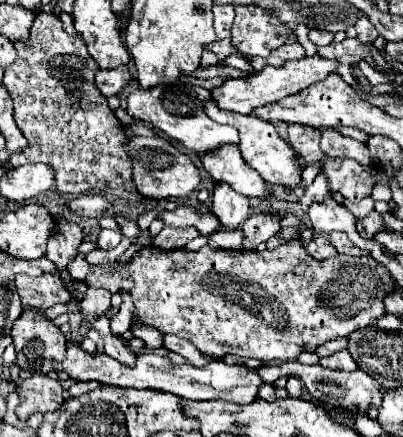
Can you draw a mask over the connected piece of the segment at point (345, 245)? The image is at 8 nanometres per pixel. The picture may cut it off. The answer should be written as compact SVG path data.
M330 233L330 243L336 247L338 253L346 253L346 255L366 255L366 251L358 249L352 245L352 241L346 237L346 233Z

